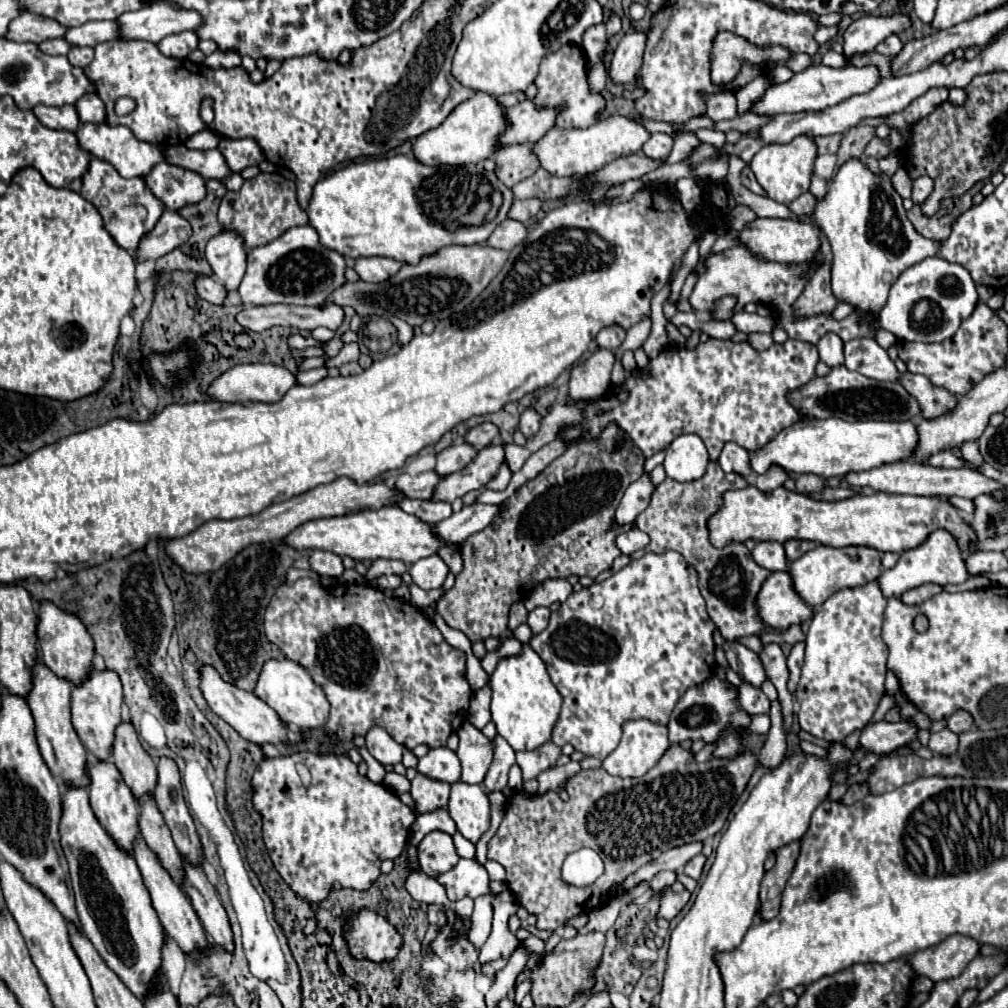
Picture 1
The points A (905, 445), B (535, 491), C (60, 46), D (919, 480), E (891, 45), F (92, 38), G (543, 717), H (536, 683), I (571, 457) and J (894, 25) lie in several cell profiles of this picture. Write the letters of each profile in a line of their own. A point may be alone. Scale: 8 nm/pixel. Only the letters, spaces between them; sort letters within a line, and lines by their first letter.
A
B I
C
D
E
F
G H
J

